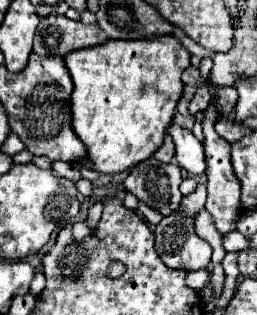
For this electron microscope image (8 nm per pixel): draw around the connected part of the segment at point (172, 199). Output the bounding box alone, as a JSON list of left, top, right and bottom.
[123,157,181,217]

